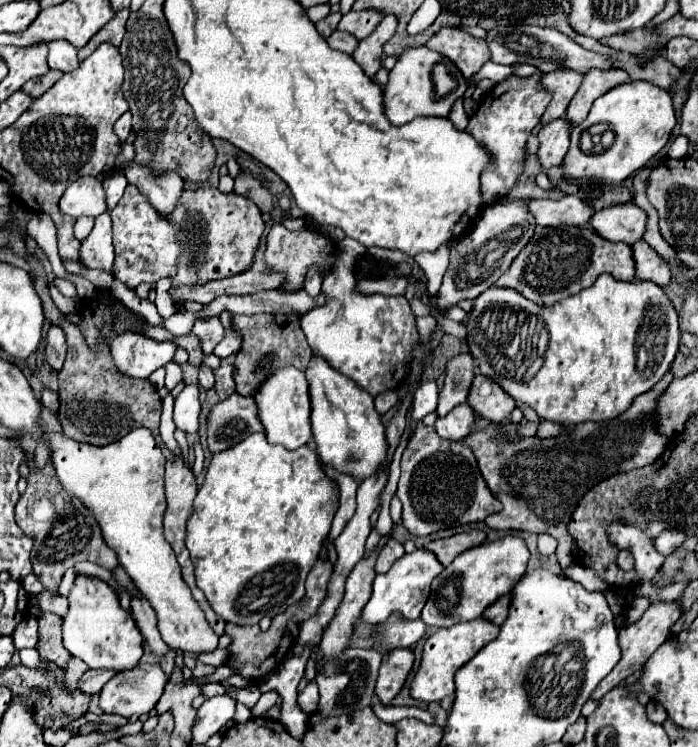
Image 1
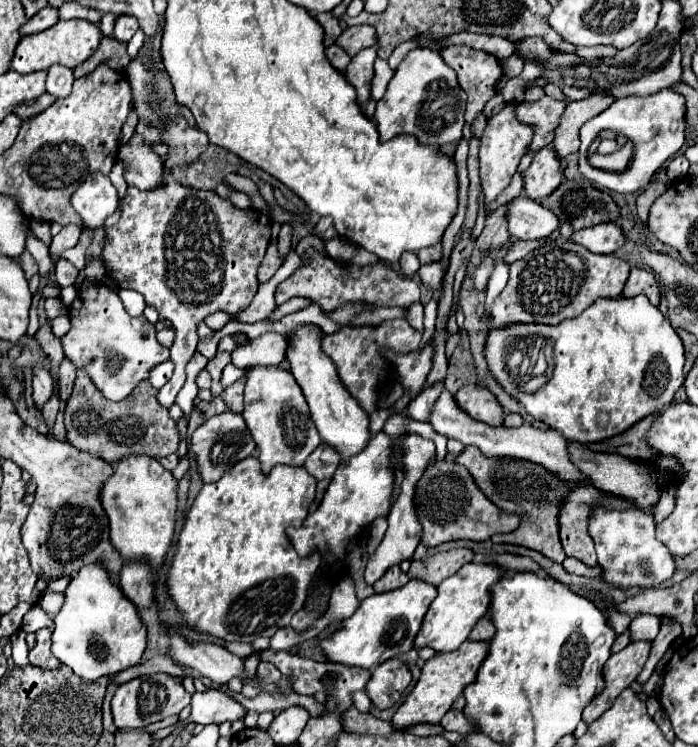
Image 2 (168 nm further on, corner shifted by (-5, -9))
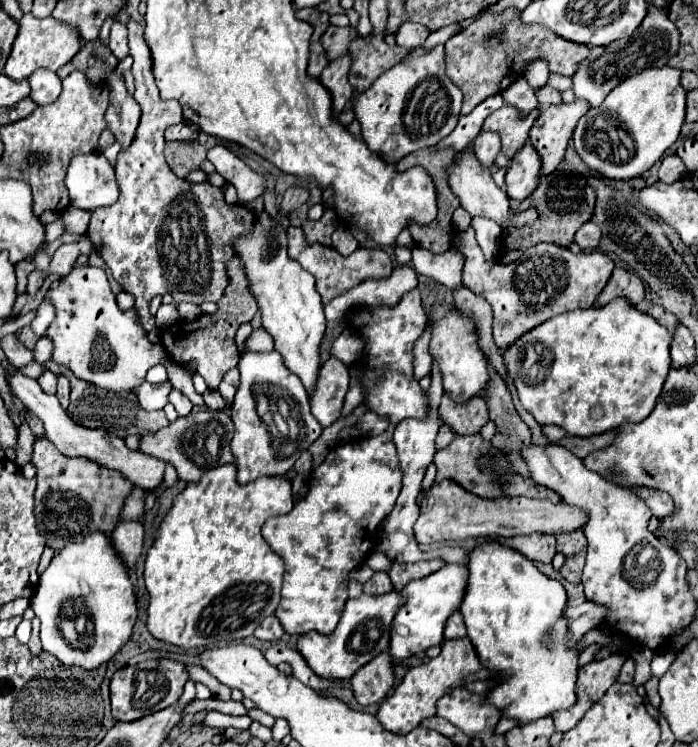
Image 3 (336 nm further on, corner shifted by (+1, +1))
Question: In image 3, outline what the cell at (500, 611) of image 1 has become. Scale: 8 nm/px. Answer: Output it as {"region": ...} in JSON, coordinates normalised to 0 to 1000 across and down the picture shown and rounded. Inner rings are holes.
{"region":[[[648,821],[648,826],[642,826],[639,839],[636,839],[636,855],[656,855],[656,853],[668,853],[668,842],[665,842],[665,831],[659,826],[659,821]]]}

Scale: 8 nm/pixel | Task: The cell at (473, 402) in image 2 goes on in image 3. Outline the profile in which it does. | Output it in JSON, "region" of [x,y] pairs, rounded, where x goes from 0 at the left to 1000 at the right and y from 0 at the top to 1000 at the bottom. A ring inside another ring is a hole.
{"region":[[[636,529],[628,556],[633,566],[642,569],[653,582],[679,582],[699,564],[696,537],[691,531],[682,531],[665,542],[653,542],[642,529]]]}

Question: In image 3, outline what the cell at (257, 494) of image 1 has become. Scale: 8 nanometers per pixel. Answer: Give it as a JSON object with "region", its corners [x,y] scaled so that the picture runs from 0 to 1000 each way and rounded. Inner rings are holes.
{"region":[[[332,620],[312,625],[312,628],[301,628],[298,633],[292,633],[292,639],[284,647],[266,649],[266,655],[249,665],[246,679],[241,681],[241,687],[229,697],[226,716],[221,722],[221,730],[212,735],[212,743],[209,743],[209,751],[206,751],[206,780],[209,780],[212,797],[215,797],[212,818],[209,818],[212,821],[212,829],[209,829],[212,847],[221,855],[229,855],[229,858],[264,866],[264,869],[281,869],[281,866],[307,869],[307,863],[327,863],[327,861],[335,861],[341,855],[361,850],[364,842],[370,839],[370,834],[378,826],[390,823],[395,810],[401,807],[401,783],[404,783],[404,767],[407,767],[407,754],[401,751],[401,746],[395,746],[395,740],[390,740],[390,735],[384,735],[381,724],[375,724],[378,719],[375,719],[372,708],[375,708],[375,703],[384,692],[407,689],[418,679],[421,679],[421,671],[418,671],[418,647],[415,644],[410,644],[407,639],[372,639],[372,641],[355,647],[355,649],[341,649],[338,625]]]}

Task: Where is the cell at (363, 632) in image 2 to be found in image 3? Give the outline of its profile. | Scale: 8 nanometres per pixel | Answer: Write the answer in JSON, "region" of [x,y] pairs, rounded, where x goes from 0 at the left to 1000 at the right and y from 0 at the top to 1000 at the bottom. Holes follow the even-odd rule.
{"region":[[[559,791],[547,799],[516,797],[496,805],[490,829],[481,845],[473,853],[461,847],[436,847],[427,855],[427,874],[436,880],[441,893],[461,909],[473,912],[499,912],[519,890],[533,885],[539,877],[556,869],[556,842],[562,837],[562,826],[573,815],[573,794]]]}

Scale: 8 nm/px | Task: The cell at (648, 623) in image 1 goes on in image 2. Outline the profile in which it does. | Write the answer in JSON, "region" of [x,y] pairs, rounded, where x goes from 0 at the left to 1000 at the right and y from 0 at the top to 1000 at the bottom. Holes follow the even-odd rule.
{"region":[[[905,858],[888,874],[877,877],[877,882],[868,885],[868,898],[865,898],[868,920],[862,930],[854,930],[848,941],[840,946],[834,957],[840,968],[857,963],[868,949],[874,949],[880,936],[888,930],[888,925],[894,925],[911,912],[923,888],[928,885],[931,866],[934,858]]]}

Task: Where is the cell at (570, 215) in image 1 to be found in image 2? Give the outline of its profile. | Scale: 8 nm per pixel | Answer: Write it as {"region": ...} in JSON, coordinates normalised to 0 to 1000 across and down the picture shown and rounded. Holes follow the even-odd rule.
{"region":[[[745,261],[739,264],[739,269],[731,272],[728,309],[739,320],[754,323],[754,320],[785,317],[799,307],[799,301],[802,296],[788,280],[756,266],[754,261]]]}

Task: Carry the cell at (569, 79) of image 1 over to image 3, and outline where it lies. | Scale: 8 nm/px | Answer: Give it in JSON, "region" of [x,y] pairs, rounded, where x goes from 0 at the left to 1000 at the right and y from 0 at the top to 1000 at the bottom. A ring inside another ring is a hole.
{"region":[[[731,141],[716,143],[713,149],[708,149],[702,157],[696,157],[691,175],[708,175],[716,181],[716,191],[719,199],[713,205],[713,210],[708,213],[708,221],[716,224],[728,224],[728,218],[734,216],[736,205],[756,189],[756,178],[762,165],[768,162],[768,157],[774,154],[774,149],[762,149],[756,157],[745,159],[745,154],[739,151],[739,146],[734,146]]]}

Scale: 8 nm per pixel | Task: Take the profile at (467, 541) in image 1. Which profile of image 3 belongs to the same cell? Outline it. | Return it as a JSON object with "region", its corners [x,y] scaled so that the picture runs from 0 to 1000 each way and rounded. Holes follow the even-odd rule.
{"region":[[[625,748],[625,751],[599,751],[599,754],[590,754],[590,756],[562,754],[562,759],[559,759],[559,764],[556,764],[556,772],[559,772],[559,778],[562,778],[562,786],[573,791],[573,788],[579,788],[579,783],[585,783],[587,778],[613,772],[616,767],[628,764],[630,759],[636,759],[636,751],[630,751],[630,748]]]}

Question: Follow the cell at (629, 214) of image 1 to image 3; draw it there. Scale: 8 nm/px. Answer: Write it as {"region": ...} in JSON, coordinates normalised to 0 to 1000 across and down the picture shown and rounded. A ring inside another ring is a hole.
{"region":[[[837,299],[828,309],[825,309],[825,315],[822,315],[822,323],[828,325],[828,331],[831,333],[854,333],[854,328],[857,328],[857,323],[860,323],[860,304],[857,301],[851,301],[851,299]]]}

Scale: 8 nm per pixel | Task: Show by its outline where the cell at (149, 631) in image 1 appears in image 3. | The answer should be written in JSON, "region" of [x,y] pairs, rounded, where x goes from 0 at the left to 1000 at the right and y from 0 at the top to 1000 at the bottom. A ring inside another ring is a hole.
{"region":[[[169,697],[169,703],[163,705],[158,716],[166,738],[172,740],[172,746],[178,748],[183,759],[192,759],[195,748],[201,746],[203,716],[206,711],[203,711],[201,697]]]}

